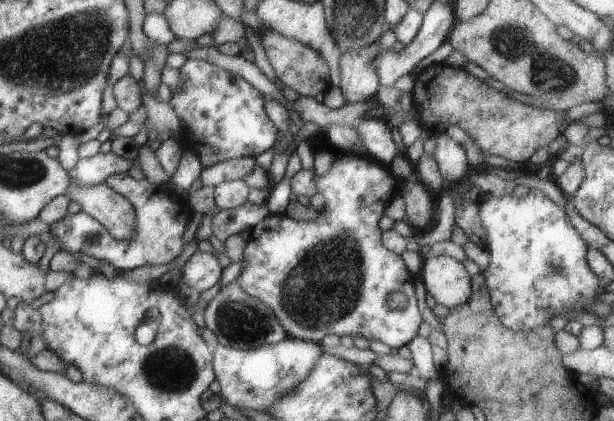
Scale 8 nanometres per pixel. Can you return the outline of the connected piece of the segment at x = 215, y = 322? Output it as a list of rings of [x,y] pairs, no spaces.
[[[237,281],[223,285],[216,296],[206,303],[203,318],[206,327],[215,335],[219,345],[239,351],[275,344],[288,337],[267,305],[243,292]]]

